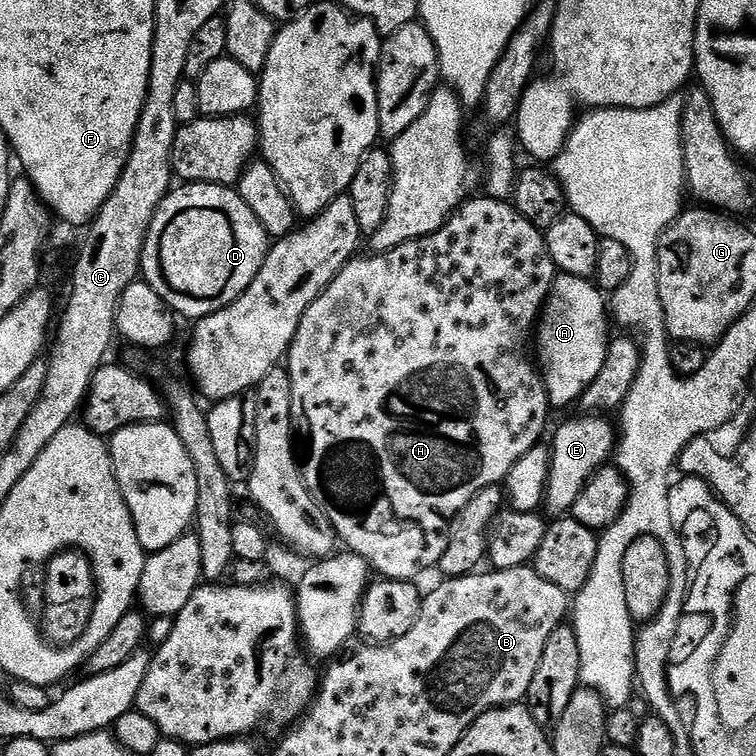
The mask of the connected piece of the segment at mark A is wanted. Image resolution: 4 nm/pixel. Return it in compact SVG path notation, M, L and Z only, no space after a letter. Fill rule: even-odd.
M557 275L534 332L534 356L553 409L575 405L594 378L598 378L598 370L602 370L602 362L606 362L608 353L608 320L610 324L605 293L591 279Z

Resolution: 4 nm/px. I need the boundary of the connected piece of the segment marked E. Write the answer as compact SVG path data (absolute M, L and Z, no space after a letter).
M580 414L577 420L568 420L550 439L552 461L550 478L544 495L543 511L549 517L559 518L569 515L578 502L578 494L588 485L588 479L599 468L605 467L613 459L618 439L618 428L611 419L600 414Z

